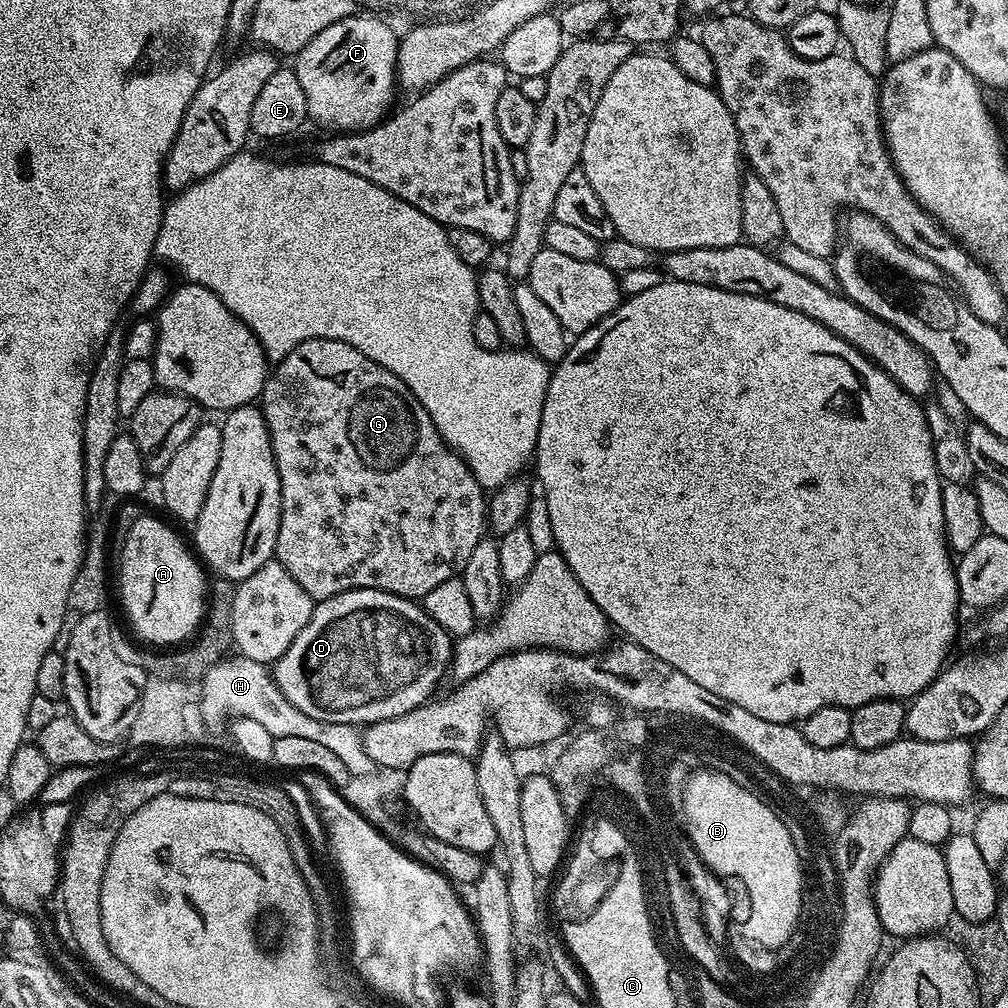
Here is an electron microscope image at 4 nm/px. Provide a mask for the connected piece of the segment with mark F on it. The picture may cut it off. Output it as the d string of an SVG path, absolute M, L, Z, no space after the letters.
M363 14L348 16L342 22L334 22L334 26L326 26L322 34L310 38L307 46L294 57L294 71L298 82L302 82L302 90L306 94L309 117L313 121L316 119L322 127L332 128L328 130L335 130L340 134L363 132L364 129L379 124L389 115L393 107L392 91L397 91L398 88L397 47L397 33L392 33L392 28L386 21Z

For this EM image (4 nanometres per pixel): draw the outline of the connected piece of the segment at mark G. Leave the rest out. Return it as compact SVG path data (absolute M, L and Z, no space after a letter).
M314 338L294 346L294 350L286 354L286 358L279 360L264 383L258 404L266 418L280 479L280 525L274 560L286 569L290 578L298 582L298 586L302 586L302 590L306 590L306 594L310 594L314 602L334 598L355 588L377 588L390 594L422 598L430 594L434 586L463 573L466 558L474 554L474 546L478 546L478 542L486 536L486 492L459 452L444 443L430 414L422 406L422 402L414 398L402 378L378 366L378 362L366 358L366 354L362 354L354 346L346 346L346 342Z

